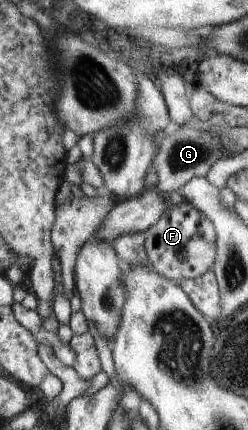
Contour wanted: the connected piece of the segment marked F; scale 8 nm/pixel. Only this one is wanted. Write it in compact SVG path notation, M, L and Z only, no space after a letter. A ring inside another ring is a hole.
M169 203L167 212L146 231L145 245L151 266L171 281L198 279L217 262L217 227L191 203Z

